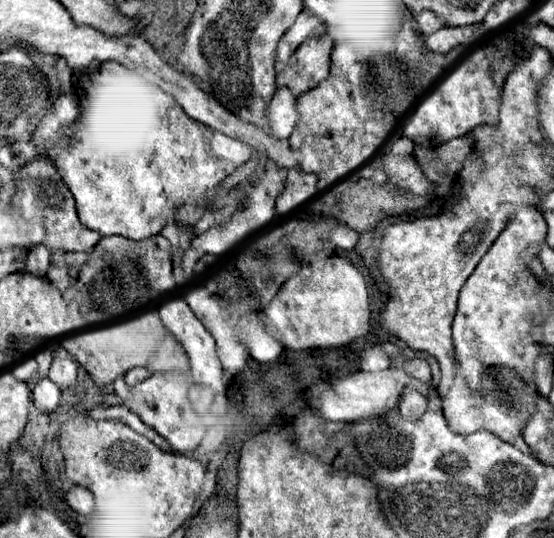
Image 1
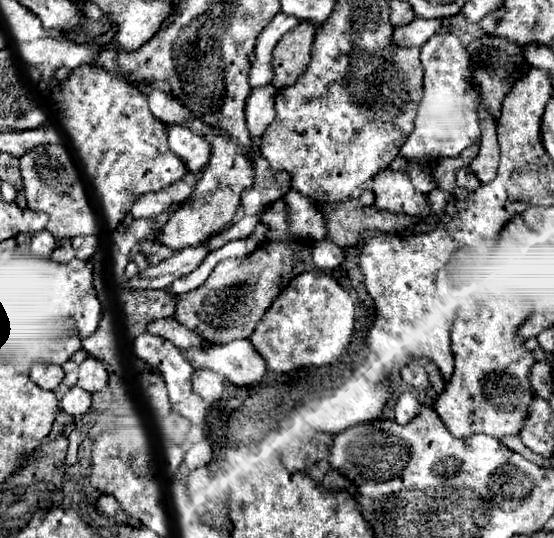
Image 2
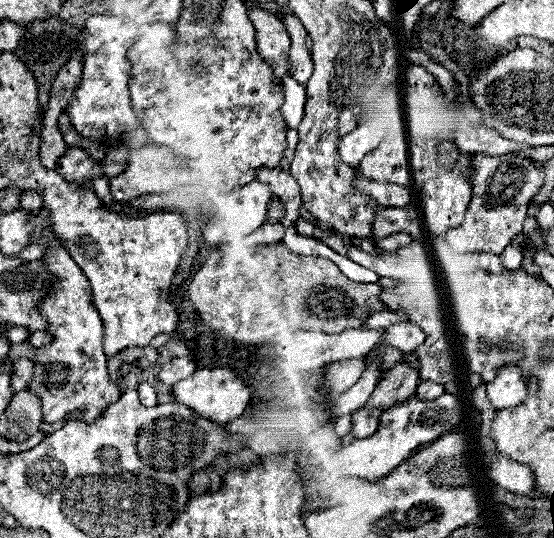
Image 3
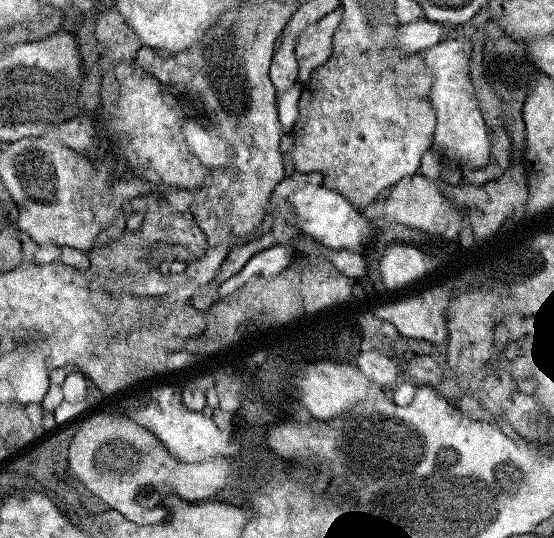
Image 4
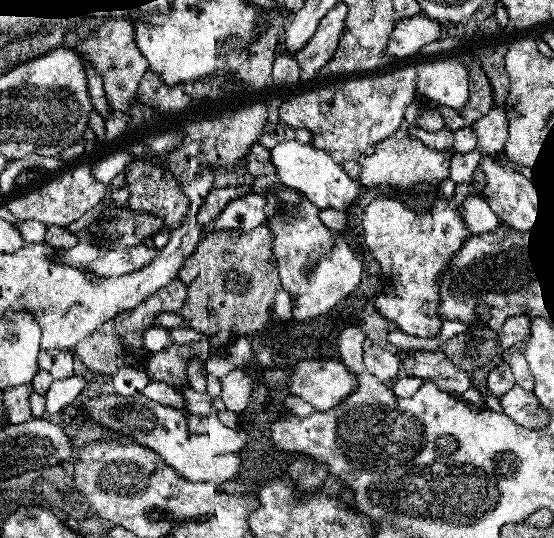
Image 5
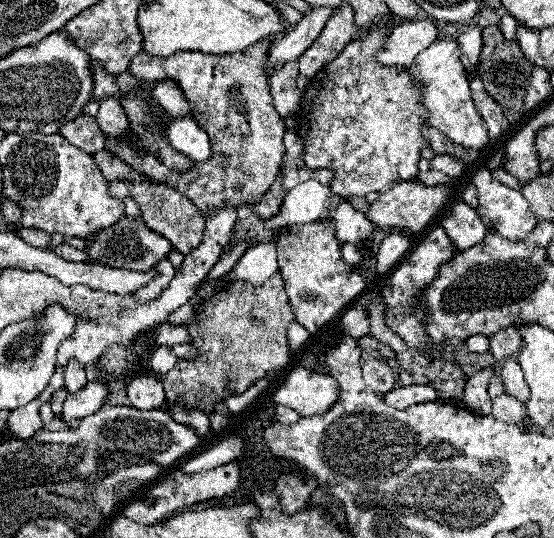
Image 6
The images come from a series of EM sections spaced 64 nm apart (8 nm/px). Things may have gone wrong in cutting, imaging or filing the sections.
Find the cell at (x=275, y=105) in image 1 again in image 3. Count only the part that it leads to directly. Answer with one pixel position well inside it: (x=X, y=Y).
(x=293, y=95)

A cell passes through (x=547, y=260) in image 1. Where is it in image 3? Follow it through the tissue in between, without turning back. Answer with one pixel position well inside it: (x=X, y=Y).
(x=14, y=228)

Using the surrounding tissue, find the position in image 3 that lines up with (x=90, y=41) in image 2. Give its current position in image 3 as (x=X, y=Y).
(x=422, y=43)

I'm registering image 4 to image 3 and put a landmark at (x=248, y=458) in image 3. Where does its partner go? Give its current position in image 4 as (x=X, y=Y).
(x=301, y=457)

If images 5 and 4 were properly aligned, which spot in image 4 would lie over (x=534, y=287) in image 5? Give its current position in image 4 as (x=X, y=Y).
(x=527, y=283)

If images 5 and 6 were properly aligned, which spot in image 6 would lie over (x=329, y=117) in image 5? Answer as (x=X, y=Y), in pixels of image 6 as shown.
(x=345, y=155)

